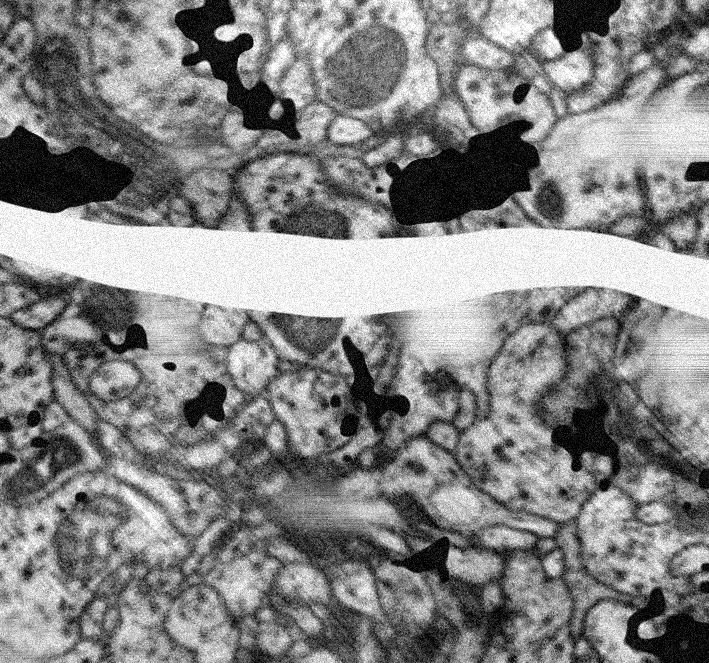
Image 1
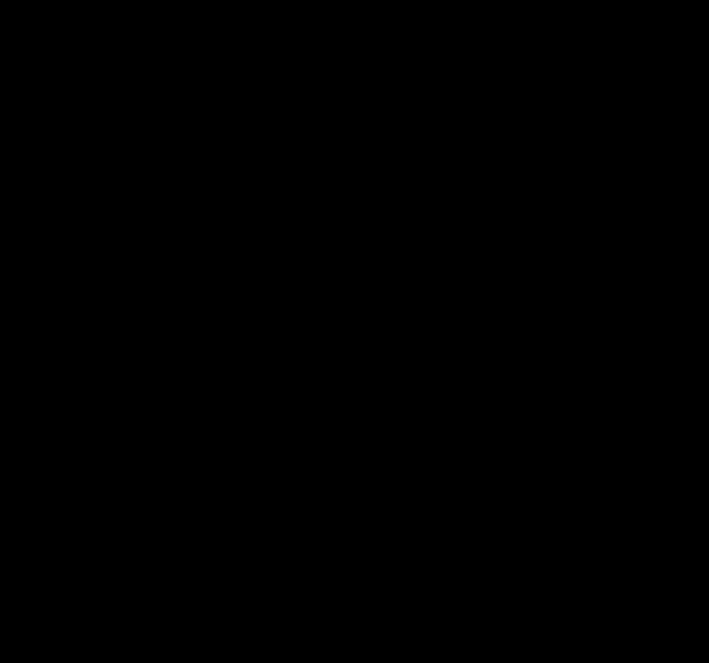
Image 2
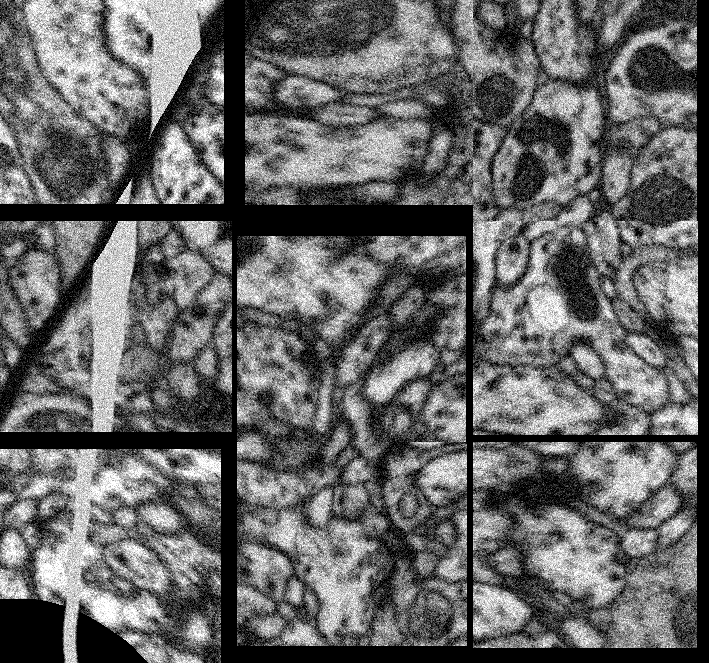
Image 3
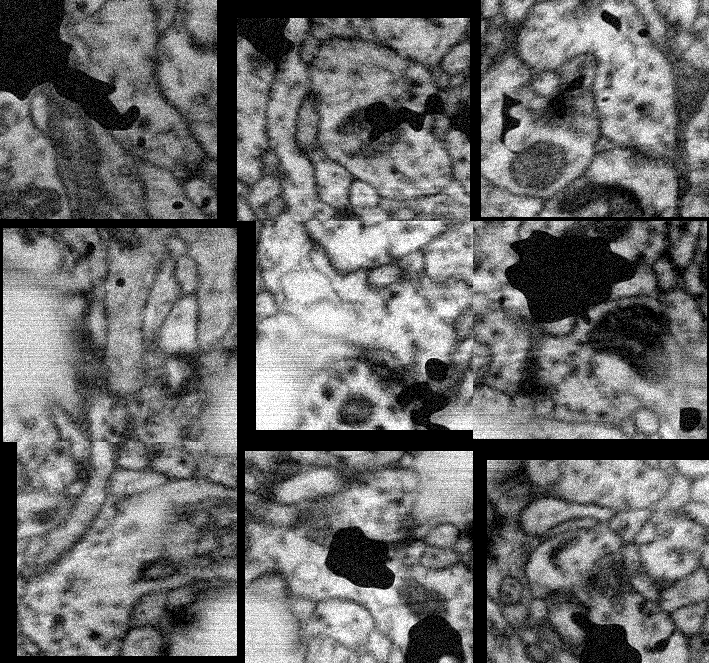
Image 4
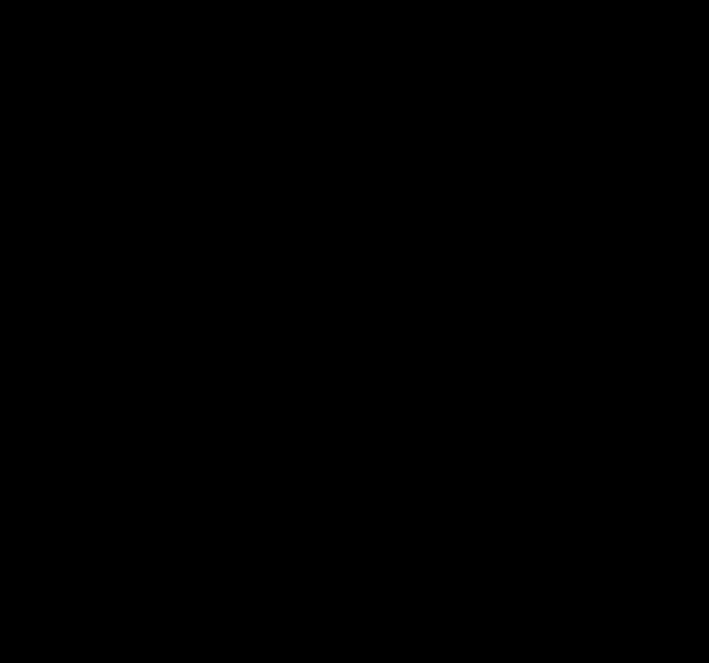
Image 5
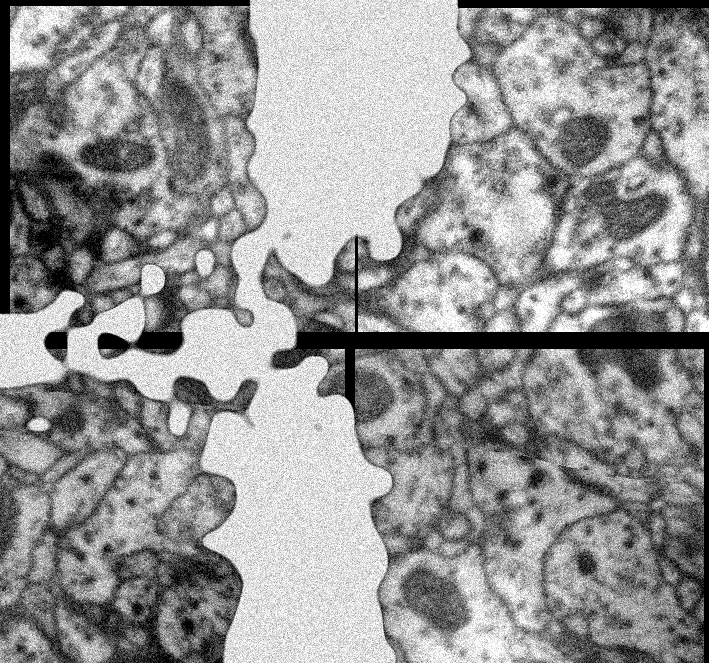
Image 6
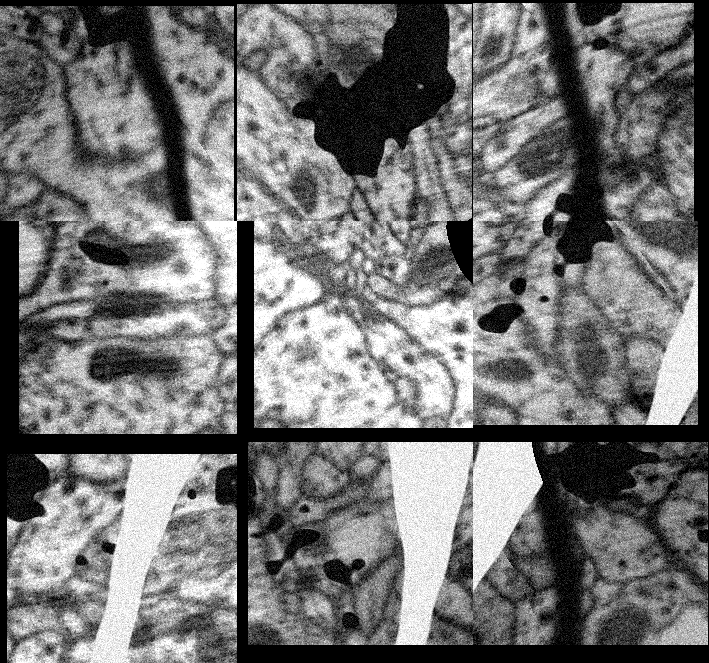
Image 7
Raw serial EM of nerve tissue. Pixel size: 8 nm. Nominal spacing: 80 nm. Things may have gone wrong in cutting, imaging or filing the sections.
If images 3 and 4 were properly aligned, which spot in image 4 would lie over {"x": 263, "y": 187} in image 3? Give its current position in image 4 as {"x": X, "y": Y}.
{"x": 354, "y": 260}

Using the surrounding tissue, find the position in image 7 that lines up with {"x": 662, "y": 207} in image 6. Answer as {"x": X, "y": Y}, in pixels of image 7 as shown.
{"x": 186, "y": 245}

